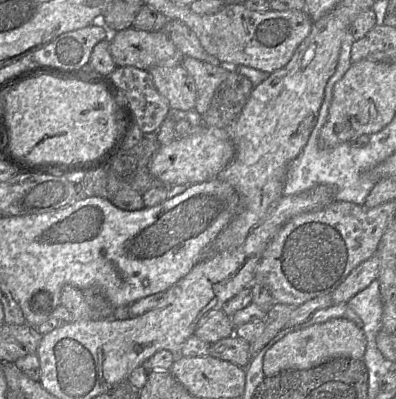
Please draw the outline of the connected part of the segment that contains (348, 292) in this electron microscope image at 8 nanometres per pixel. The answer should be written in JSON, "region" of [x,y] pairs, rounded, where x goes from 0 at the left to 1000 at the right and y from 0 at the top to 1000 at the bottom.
{"region":[[[944,637],[894,672],[869,704],[833,734],[838,764],[876,759],[896,737],[924,722],[955,697],[957,669],[960,649],[952,637]]]}

